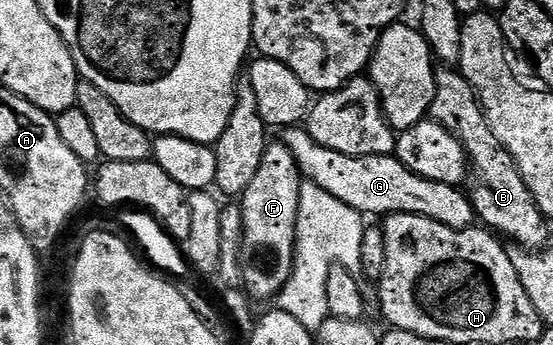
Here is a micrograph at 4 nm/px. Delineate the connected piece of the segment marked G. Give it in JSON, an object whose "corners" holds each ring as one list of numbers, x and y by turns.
{"corners":[[304,126,283,129,282,142,290,150,290,154,294,154,294,162,298,162,301,177,307,183,322,186,326,194,334,194,338,202,346,202,346,206,365,217,384,218,394,212,405,212,425,216,451,228,470,228,477,223,478,217,467,191,454,184,434,182,430,178,414,174,395,155,338,154,338,150,326,150,326,146,314,142]]}

